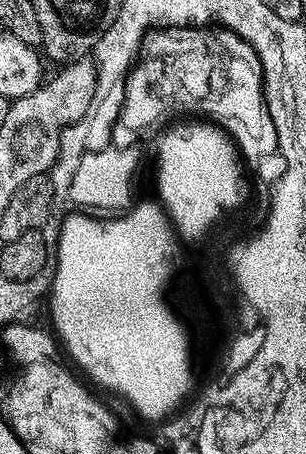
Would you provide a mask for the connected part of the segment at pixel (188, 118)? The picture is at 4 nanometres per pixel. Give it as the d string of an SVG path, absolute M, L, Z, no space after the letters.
M201 26L151 29L126 77L126 84L120 123L111 136L114 141L124 141L135 132L155 125L164 108L174 104L178 110L178 126L210 128L234 148L234 154L279 150L278 132L266 132L266 124L274 121L266 107L258 51L244 41L241 33L229 28Z

